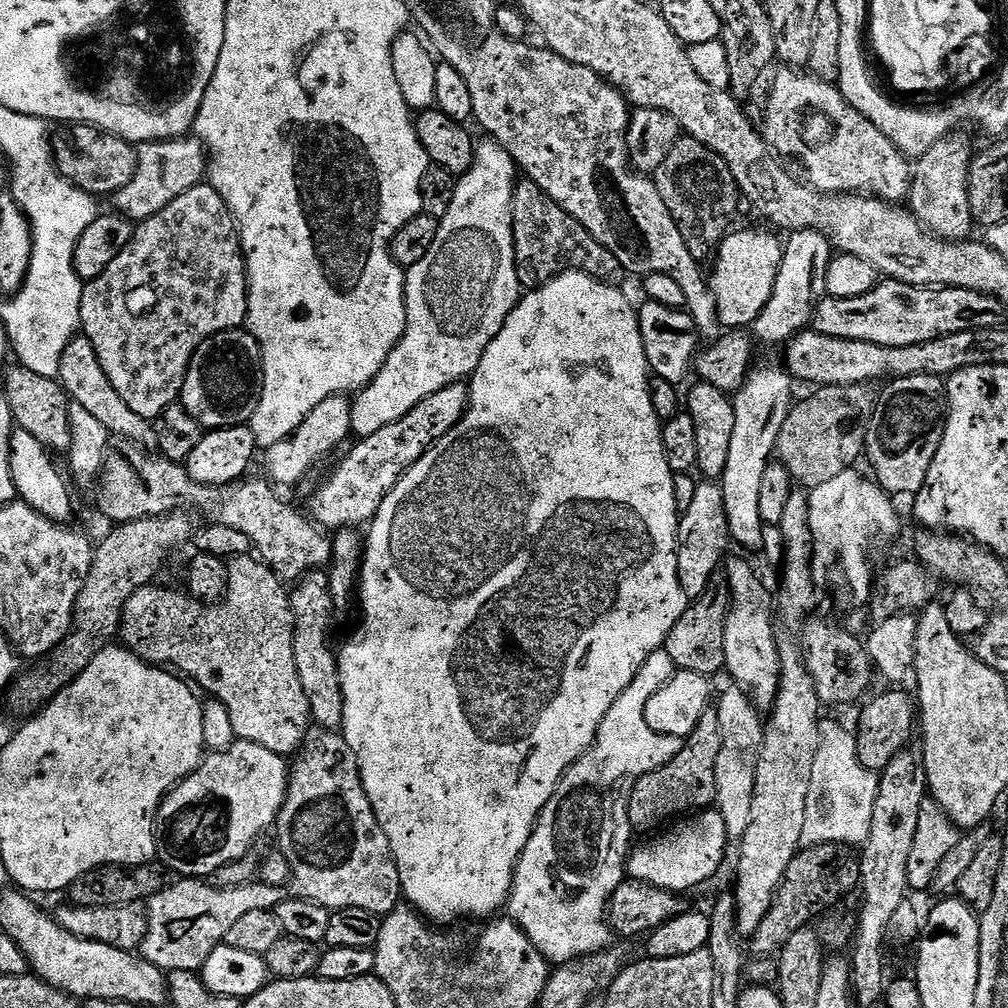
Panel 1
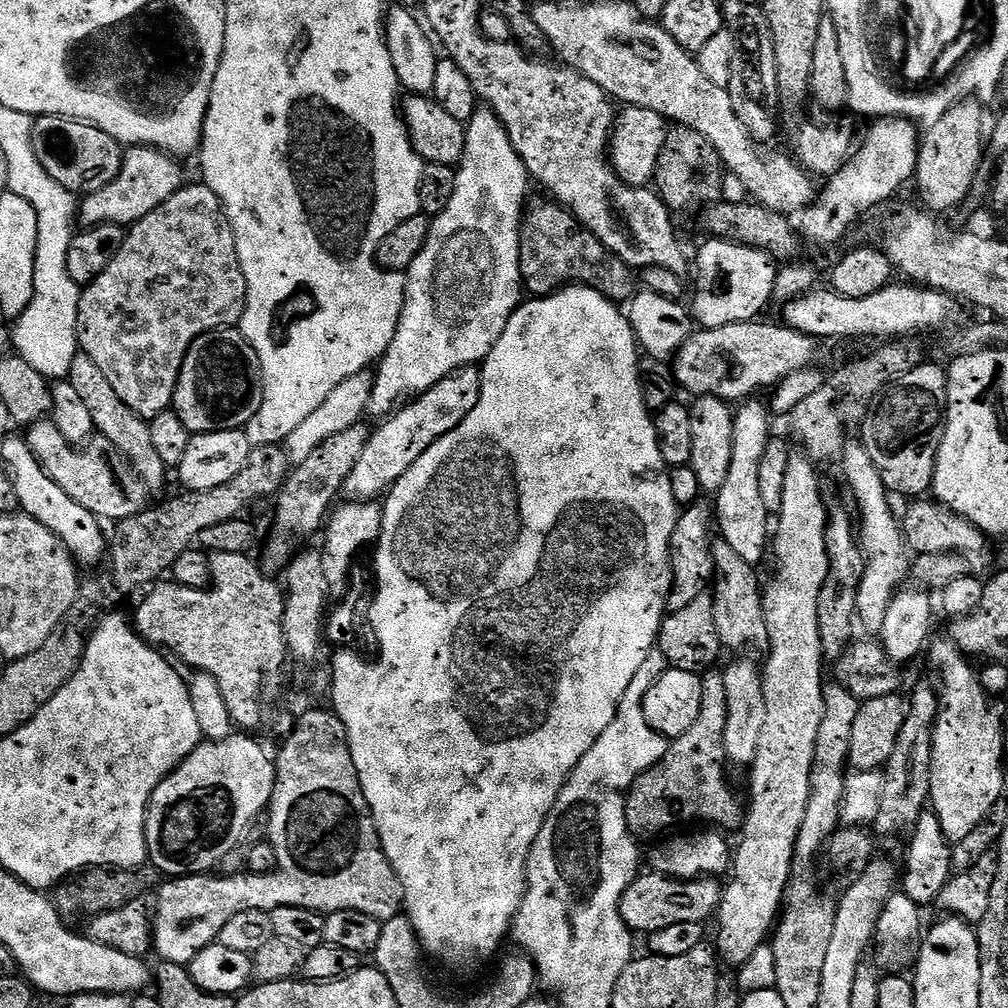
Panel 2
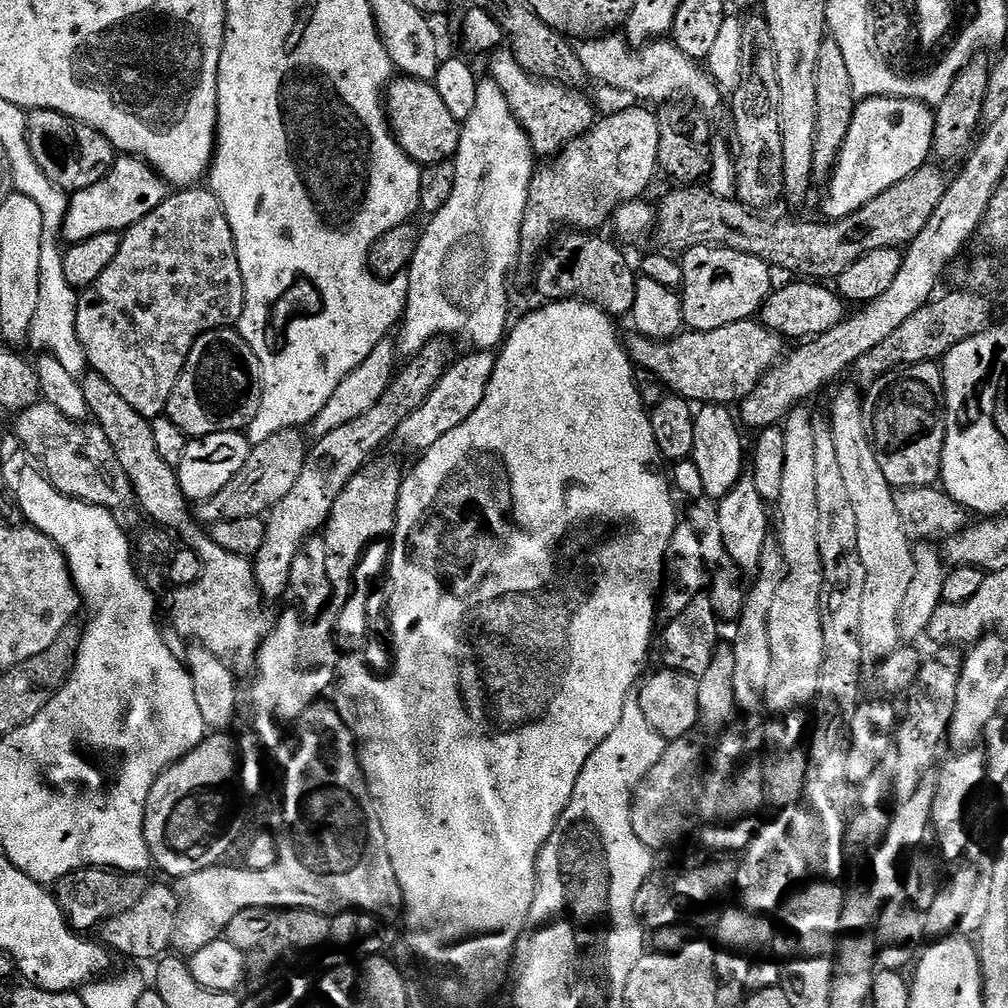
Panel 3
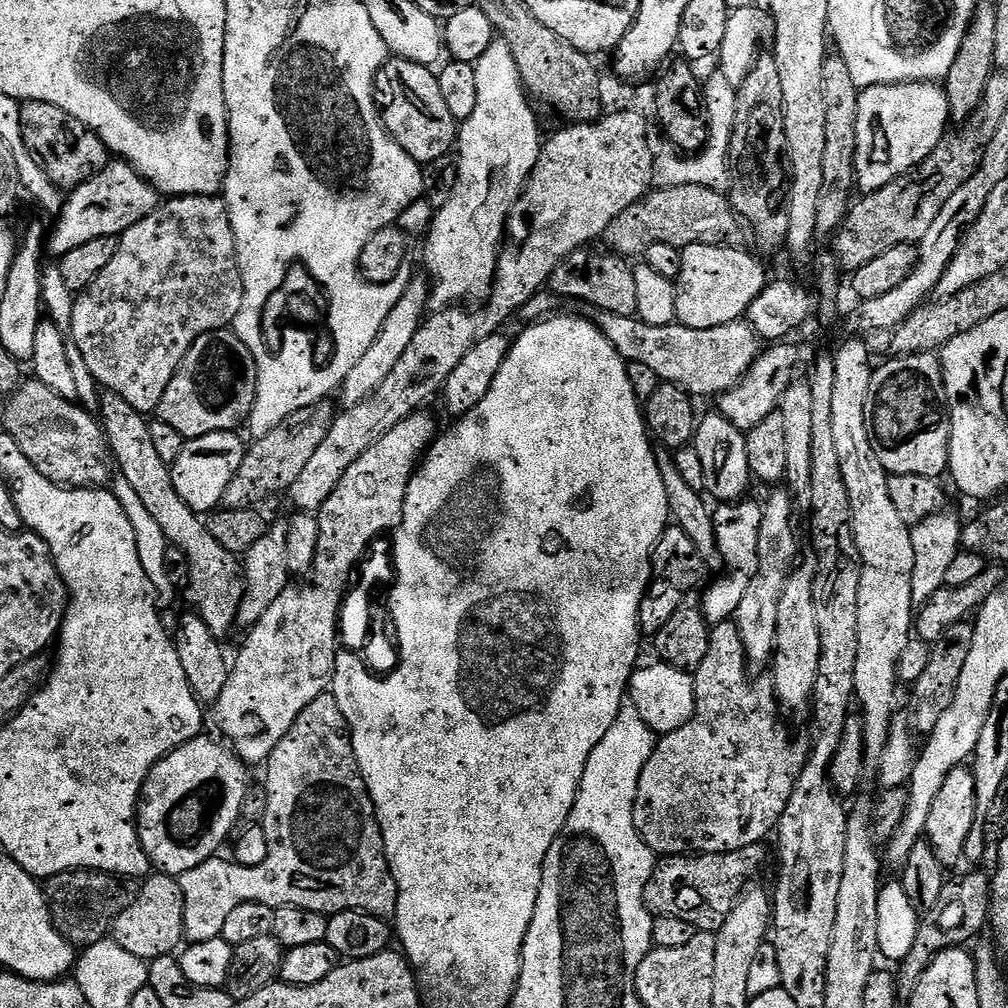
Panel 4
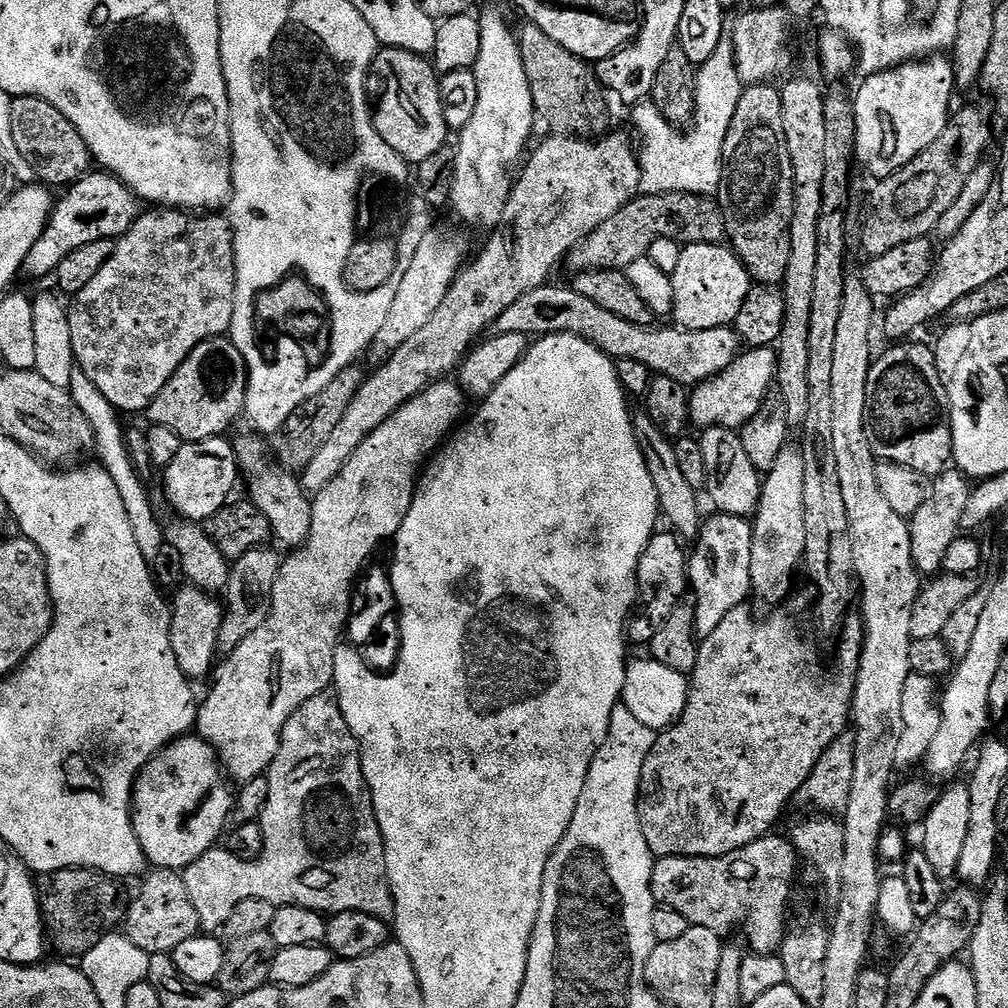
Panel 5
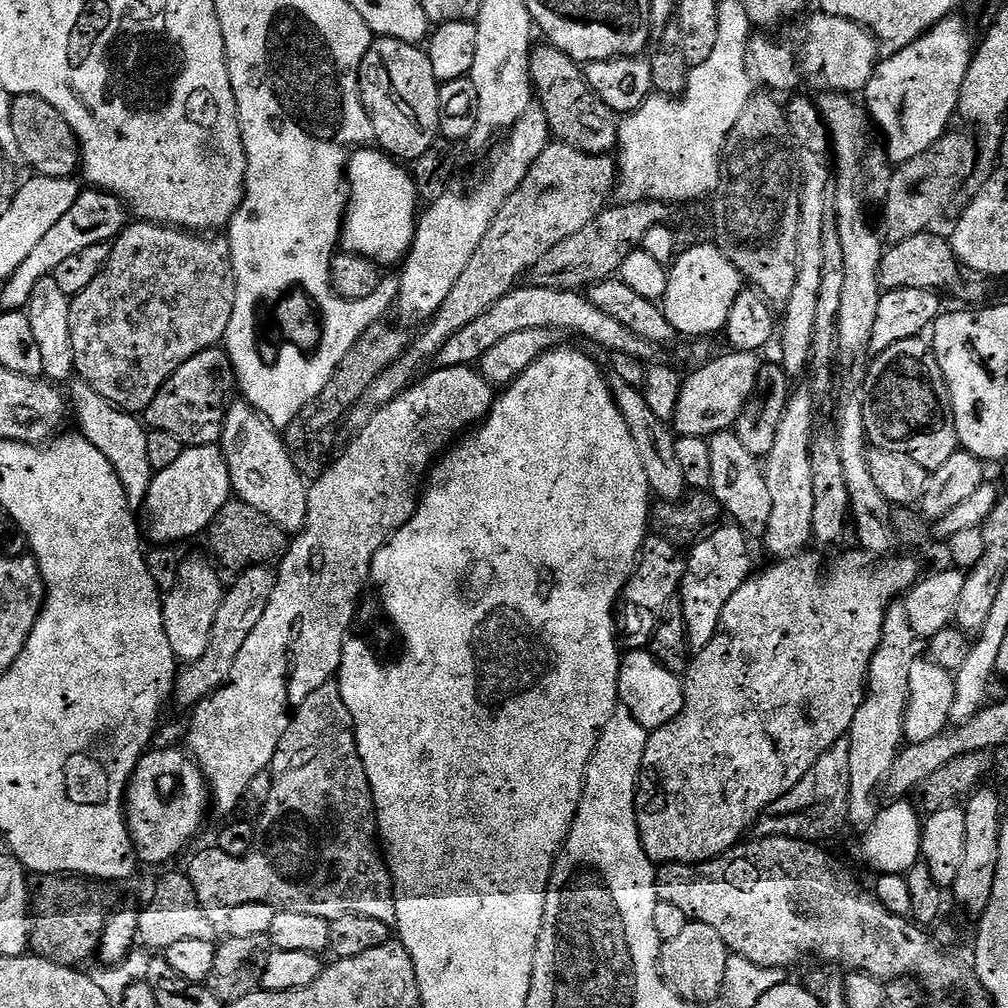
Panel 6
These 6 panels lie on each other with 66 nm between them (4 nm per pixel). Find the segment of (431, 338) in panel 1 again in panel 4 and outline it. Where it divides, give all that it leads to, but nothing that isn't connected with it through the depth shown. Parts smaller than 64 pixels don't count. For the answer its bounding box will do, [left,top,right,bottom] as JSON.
[424,39,542,309]

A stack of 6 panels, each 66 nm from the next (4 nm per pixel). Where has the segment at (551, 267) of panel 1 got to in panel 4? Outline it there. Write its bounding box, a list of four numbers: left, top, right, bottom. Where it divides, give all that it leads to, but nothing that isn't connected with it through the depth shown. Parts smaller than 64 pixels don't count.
[551,250,638,316]

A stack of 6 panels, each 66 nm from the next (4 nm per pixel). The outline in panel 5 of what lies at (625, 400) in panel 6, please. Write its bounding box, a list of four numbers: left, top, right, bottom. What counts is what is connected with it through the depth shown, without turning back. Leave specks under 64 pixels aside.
[632,411,702,542]

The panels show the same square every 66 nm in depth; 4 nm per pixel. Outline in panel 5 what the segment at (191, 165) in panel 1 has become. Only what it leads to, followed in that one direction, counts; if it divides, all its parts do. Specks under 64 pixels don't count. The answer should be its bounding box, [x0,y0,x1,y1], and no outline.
[23,170,142,277]

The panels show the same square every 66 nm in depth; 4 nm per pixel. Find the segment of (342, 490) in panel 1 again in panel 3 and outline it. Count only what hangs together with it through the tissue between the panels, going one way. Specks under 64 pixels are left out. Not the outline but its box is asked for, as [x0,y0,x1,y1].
[394,350,497,453]

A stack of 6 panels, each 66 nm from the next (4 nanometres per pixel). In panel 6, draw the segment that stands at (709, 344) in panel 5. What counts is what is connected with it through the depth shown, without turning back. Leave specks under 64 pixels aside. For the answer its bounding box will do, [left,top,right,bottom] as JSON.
[438,286,653,368]

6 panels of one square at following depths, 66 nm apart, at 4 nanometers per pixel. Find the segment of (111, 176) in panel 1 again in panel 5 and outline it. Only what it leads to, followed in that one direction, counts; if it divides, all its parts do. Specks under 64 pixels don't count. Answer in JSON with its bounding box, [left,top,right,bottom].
[8,96,93,186]

